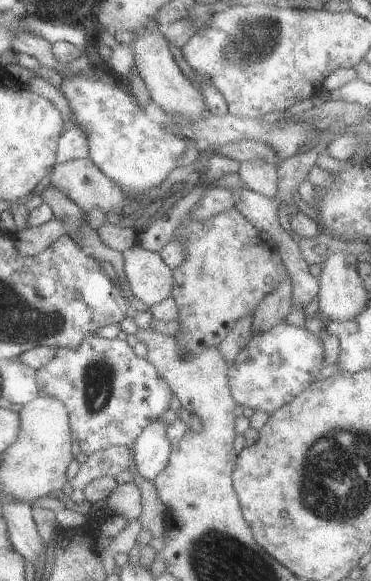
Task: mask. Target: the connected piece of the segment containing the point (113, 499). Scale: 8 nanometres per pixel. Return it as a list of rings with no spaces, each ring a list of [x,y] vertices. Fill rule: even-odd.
[[[134,482],[127,484],[113,484],[109,496],[105,499],[109,513],[123,515],[129,523],[138,521],[143,512],[140,490]]]

